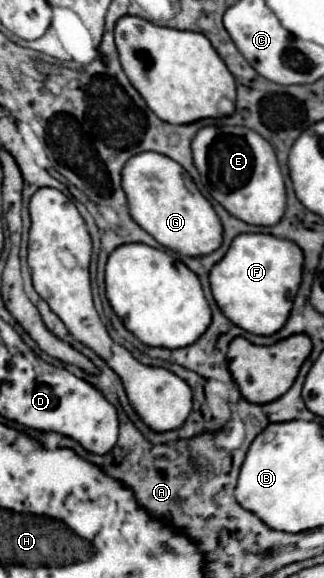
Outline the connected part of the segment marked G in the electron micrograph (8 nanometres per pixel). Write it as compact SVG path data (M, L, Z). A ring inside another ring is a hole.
M144 151L130 157L122 169L122 189L128 199L130 217L150 233L162 247L186 257L212 253L222 243L222 225L210 201L188 185L186 171L162 153Z

